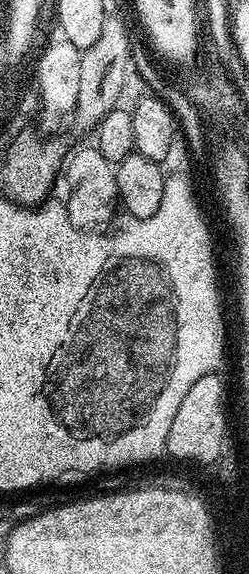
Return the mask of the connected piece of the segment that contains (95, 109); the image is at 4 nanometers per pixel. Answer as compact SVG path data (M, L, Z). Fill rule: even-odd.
M108 17L100 29L100 37L96 37L96 45L82 51L76 119L97 125L112 108L119 106L121 99L118 98L126 87L126 78L132 75L131 52L130 35L125 25L114 17Z

